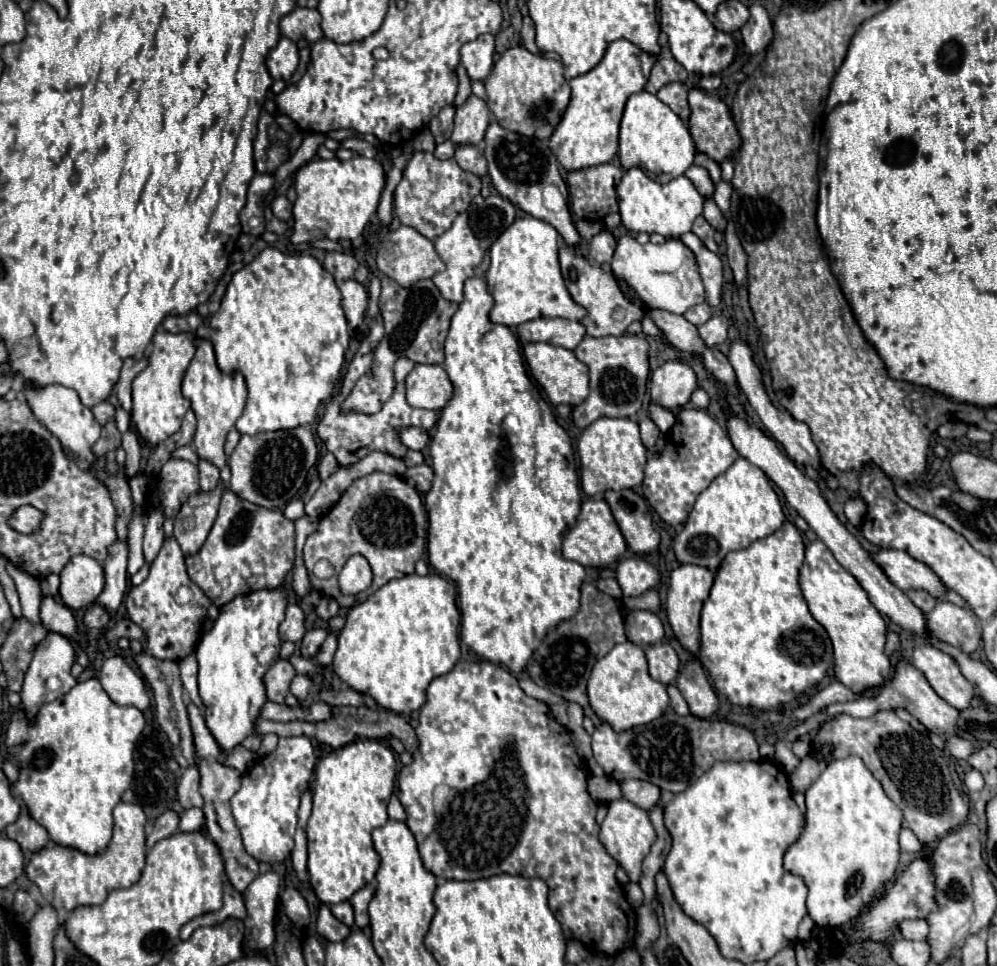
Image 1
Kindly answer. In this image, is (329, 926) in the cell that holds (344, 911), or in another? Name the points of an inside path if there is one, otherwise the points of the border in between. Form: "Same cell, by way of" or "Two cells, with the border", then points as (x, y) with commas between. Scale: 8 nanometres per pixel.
Two cells, with the border (329, 906), (329, 909), (332, 910), (332, 914), (337, 919), (339, 919), (339, 921), (344, 922), (345, 925), (348, 925), (350, 928), (353, 929)

